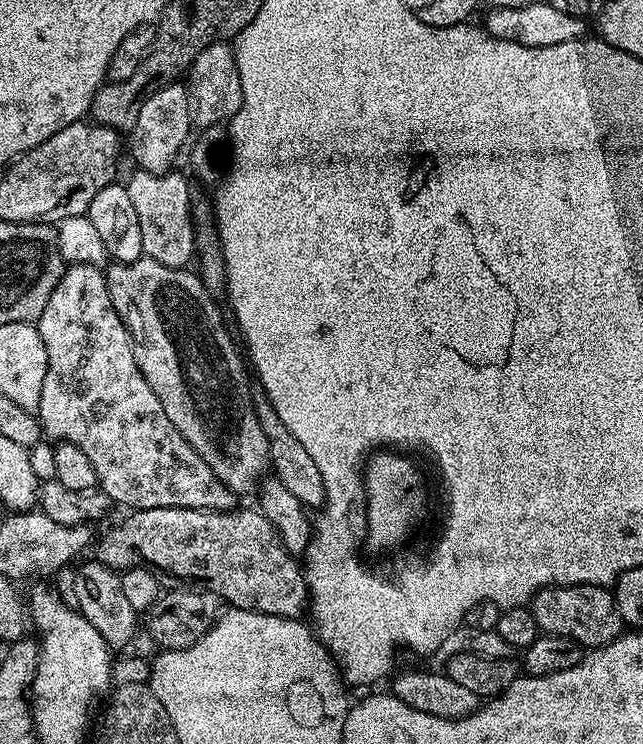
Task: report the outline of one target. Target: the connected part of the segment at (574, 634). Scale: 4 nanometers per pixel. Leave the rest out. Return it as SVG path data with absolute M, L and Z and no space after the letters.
M562 584L555 588L541 588L532 597L530 607L541 633L565 636L575 640L577 644L588 650L601 648L602 645L617 640L626 628L624 619L618 614L616 599L612 597L612 593L607 587L599 588L593 584Z

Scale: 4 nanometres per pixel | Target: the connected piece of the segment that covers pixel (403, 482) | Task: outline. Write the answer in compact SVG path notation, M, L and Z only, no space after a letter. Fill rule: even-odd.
M376 450L367 457L362 472L366 493L366 532L378 548L396 548L408 536L412 520L419 518L424 506L421 502L424 476L416 469L411 455L400 450Z

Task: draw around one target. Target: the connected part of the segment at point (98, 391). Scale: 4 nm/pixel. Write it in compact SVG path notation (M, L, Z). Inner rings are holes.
M68 264L58 286L54 286L54 294L50 294L50 302L46 302L46 310L42 310L39 320L35 321L35 326L42 338L42 346L46 346L46 358L48 359L46 378L42 382L42 398L38 398L38 410L36 411L43 435L52 442L78 446L78 450L82 450L82 454L86 454L86 458L90 458L90 463L94 466L96 483L100 491L107 494L117 505L125 504L125 509L128 510L137 508L193 508L207 512L230 512L237 507L237 493L230 491L217 478L214 470L210 470L210 466L206 466L206 462L202 462L202 458L194 450L194 446L190 446L190 442L186 442L186 438L182 438L182 434L178 434L178 430L174 430L174 422L170 422L170 418L166 418L166 410L162 410L162 402L158 402L158 394L154 394L154 390L150 390L142 370L138 370L138 362L132 353L128 328L110 302L105 273L97 265Z

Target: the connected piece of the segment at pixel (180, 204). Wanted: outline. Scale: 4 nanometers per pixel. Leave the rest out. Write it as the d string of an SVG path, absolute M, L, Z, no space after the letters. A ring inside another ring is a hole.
M179 170L154 174L153 172L133 171L133 176L126 180L130 202L138 213L138 226L142 226L142 250L147 259L162 262L162 266L188 268L196 255L196 231L192 222L191 203L194 193L188 189L188 180Z

